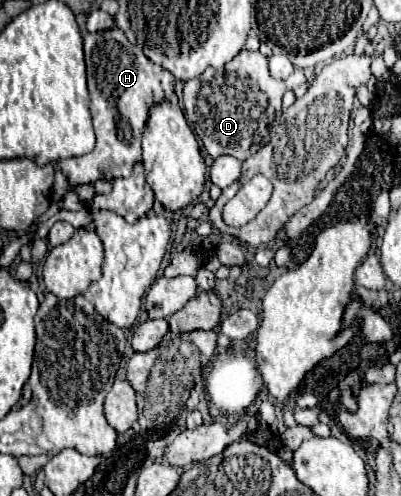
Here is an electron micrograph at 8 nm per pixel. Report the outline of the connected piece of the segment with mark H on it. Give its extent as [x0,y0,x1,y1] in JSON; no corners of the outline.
[57,28,175,186]

